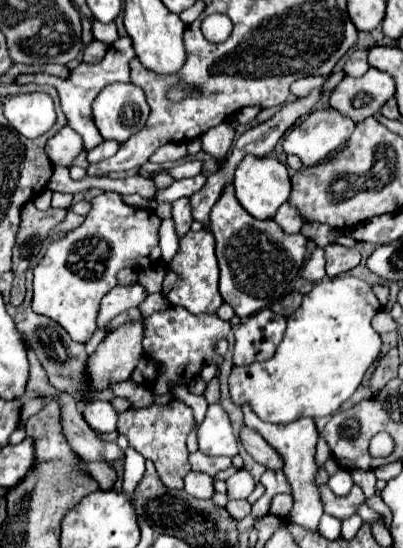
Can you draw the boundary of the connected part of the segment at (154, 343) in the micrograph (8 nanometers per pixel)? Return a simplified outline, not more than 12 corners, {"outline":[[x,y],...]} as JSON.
{"outline":[[182,306],[144,318],[152,390],[222,364],[212,348],[230,324]]}

